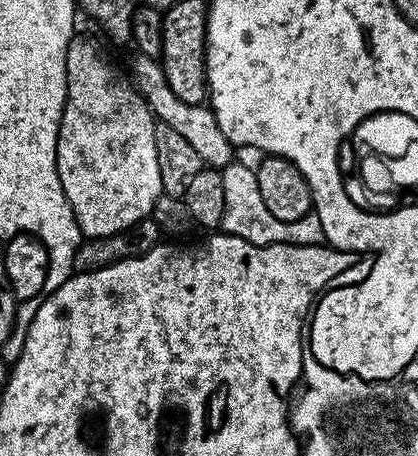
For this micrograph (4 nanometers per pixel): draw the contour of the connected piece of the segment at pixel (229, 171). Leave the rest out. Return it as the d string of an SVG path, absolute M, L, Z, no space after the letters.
M232 163L222 166L225 183L225 215L222 232L245 239L254 245L321 245L325 238L319 214L312 211L296 221L282 221L269 212L261 200L261 187L257 187L257 175L252 166Z

